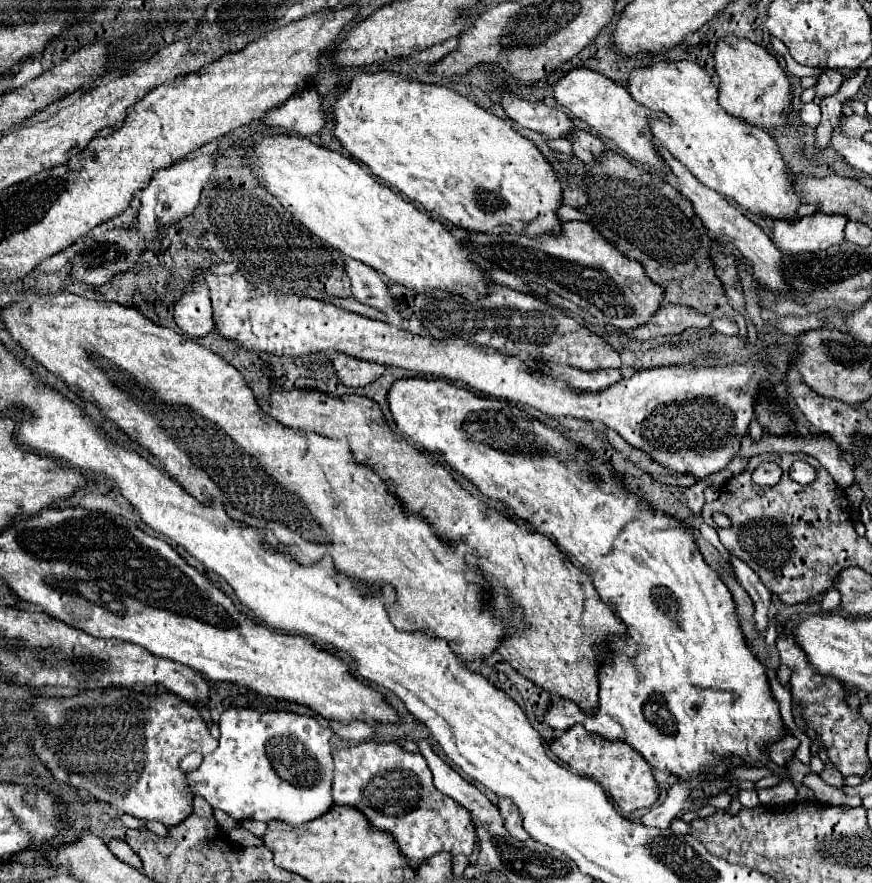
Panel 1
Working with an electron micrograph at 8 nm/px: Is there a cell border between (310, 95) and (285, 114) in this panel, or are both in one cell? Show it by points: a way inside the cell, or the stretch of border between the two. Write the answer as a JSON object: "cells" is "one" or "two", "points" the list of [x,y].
{"cells":"one","points":[[289,115]]}

